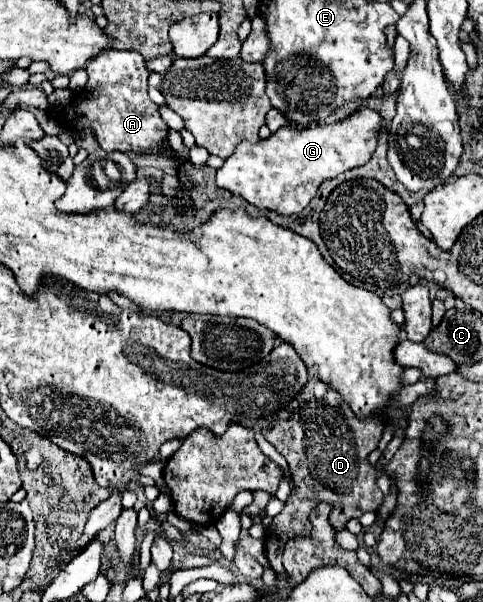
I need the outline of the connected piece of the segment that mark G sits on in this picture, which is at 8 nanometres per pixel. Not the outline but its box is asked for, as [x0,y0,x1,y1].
[216,109,380,215]

